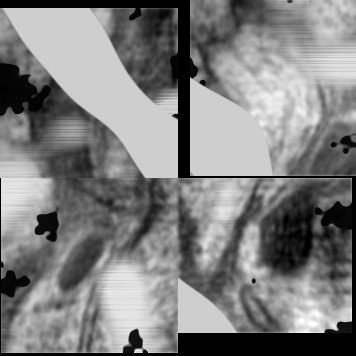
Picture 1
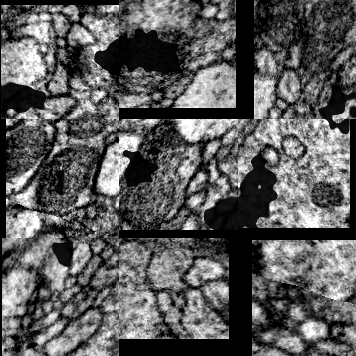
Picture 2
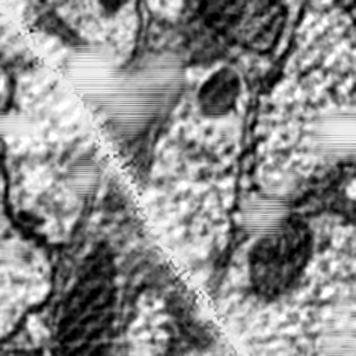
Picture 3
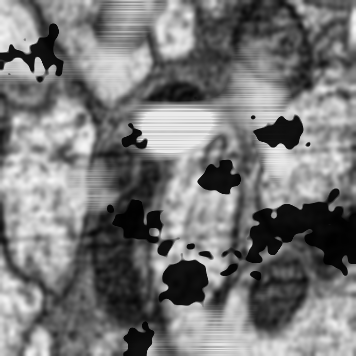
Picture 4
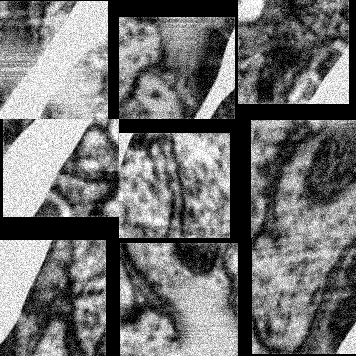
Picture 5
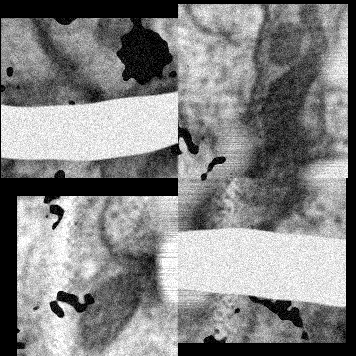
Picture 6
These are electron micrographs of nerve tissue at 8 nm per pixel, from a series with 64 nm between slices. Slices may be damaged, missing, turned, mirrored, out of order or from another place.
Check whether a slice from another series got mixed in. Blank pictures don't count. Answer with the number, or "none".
2

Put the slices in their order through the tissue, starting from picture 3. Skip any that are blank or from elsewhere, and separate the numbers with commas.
3, 1, 5, 6, 4

